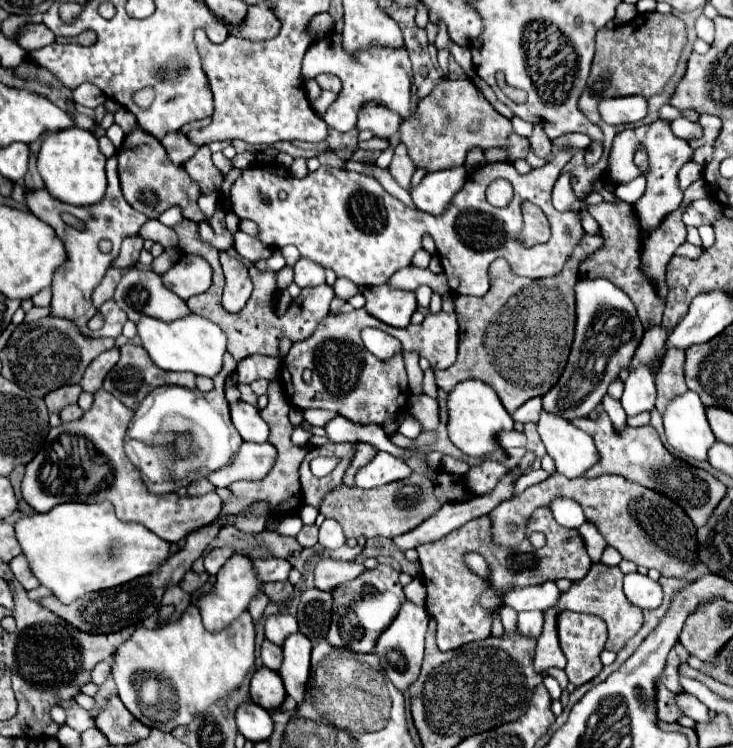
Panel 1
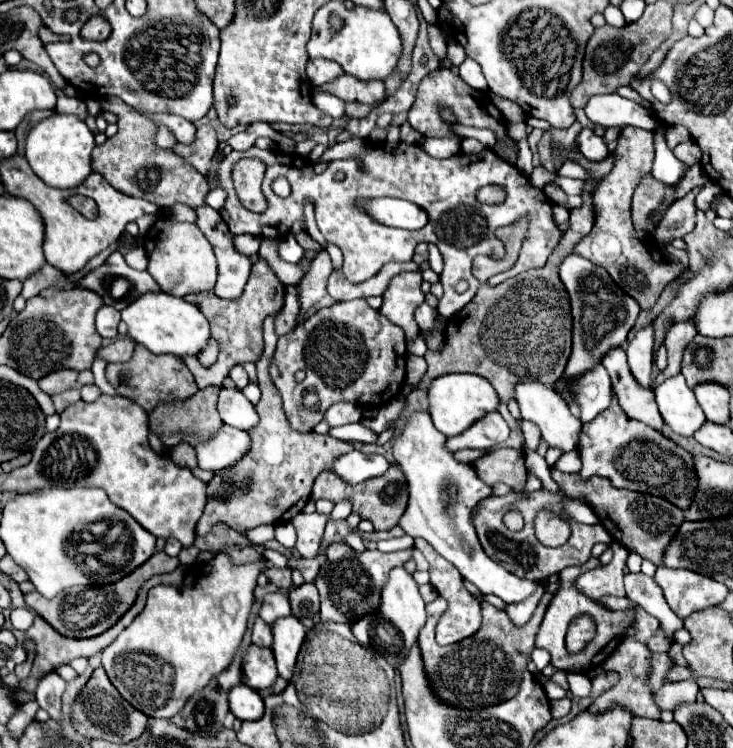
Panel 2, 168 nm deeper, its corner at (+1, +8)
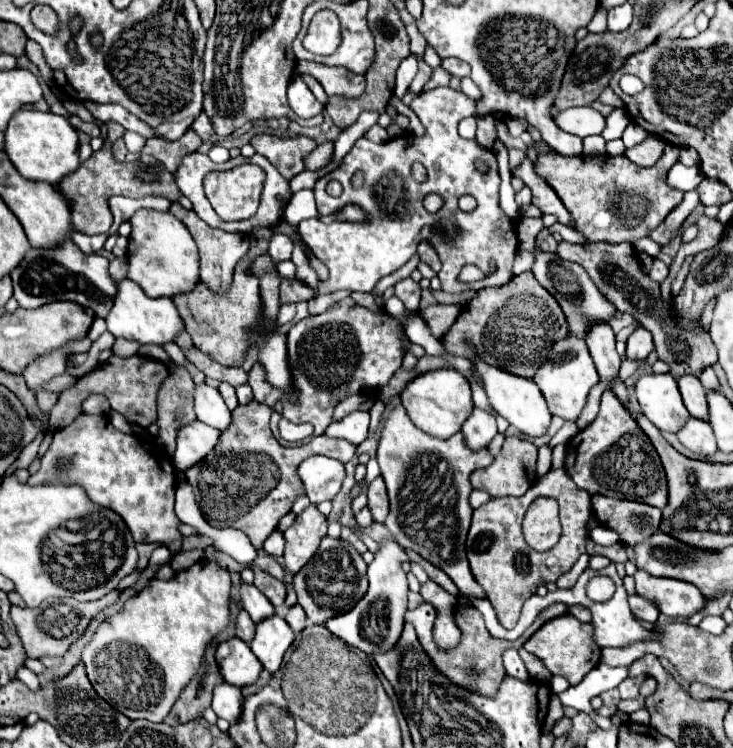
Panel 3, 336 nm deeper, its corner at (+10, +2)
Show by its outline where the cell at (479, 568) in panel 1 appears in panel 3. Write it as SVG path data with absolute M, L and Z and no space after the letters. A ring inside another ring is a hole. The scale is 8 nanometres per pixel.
M402 406L392 408L378 442L380 474L390 496L390 514L384 524L402 548L418 552L444 570L460 592L484 598L478 582L474 582L470 574L464 542L472 518L472 508L468 504L472 492L470 474L490 466L494 458L488 448L470 450L462 436L464 434L458 432L448 440L434 438L418 430Z

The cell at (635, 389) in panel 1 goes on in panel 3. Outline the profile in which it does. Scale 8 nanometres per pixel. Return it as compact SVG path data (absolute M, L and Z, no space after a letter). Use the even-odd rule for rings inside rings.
M638 326L630 338L628 338L628 348L626 348L626 358L628 360L638 360L638 356L648 356L650 352L654 350L654 344L652 344L652 334Z

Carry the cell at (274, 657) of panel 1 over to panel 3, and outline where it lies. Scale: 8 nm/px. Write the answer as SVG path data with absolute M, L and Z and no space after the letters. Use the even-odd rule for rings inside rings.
M240 610L238 620L236 620L236 636L244 642L250 642L254 638L254 628L256 624L252 622L252 618L246 614L246 610Z

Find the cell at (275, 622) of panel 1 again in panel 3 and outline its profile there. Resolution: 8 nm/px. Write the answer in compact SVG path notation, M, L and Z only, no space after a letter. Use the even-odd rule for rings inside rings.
M242 582L242 586L240 586L240 602L242 602L242 608L250 614L250 618L254 622L260 622L262 618L274 616L274 606L252 584Z

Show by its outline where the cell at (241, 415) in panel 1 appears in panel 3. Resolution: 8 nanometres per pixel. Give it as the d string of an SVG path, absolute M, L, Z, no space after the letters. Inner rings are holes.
M196 384L194 390L194 410L196 418L216 430L224 430L230 426L230 410L222 402L222 396L218 394L216 388L204 384Z

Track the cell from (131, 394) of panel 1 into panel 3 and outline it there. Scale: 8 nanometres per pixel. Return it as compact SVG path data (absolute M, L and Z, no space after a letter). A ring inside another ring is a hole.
M140 354L130 356L130 358L112 356L108 362L96 366L92 372L78 378L76 384L72 384L70 388L60 392L56 406L50 410L50 428L60 430L60 428L68 426L70 422L74 422L74 418L80 414L82 402L90 394L104 394L110 400L112 410L120 412L130 424L138 424L142 428L148 428L150 424L156 422L156 394L164 382L166 374L168 374L166 364L144 358Z

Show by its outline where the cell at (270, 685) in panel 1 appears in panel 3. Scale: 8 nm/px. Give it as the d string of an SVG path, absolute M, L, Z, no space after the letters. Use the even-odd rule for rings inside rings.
M234 636L226 642L220 642L218 646L230 646L230 654L224 658L218 658L220 674L228 684L242 688L242 686L248 686L258 680L262 664L258 662L258 658L254 656L254 652L250 650L250 646L246 642L242 642L240 638Z

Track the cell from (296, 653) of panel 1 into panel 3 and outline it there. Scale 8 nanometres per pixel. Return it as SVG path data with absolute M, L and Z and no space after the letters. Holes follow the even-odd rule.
M274 614L256 624L256 634L250 642L250 648L262 662L262 666L274 674L280 668L284 652L290 648L292 640L294 632L288 626L288 622Z

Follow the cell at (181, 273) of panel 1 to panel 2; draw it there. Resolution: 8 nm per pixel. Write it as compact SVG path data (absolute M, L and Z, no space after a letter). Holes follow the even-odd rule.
M161 216L145 236L145 250L149 256L147 272L155 278L155 282L159 282L163 292L185 296L191 292L213 290L217 280L217 260L209 240L197 224L173 222L169 216Z

